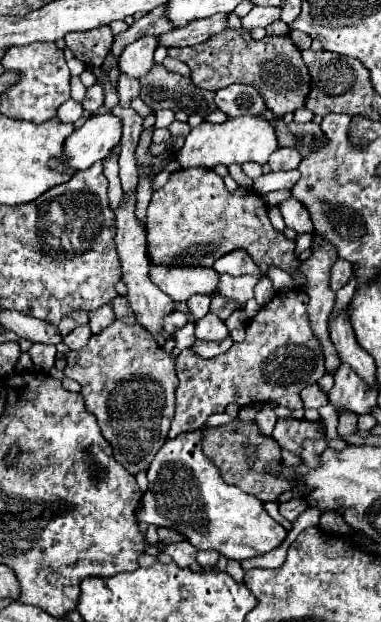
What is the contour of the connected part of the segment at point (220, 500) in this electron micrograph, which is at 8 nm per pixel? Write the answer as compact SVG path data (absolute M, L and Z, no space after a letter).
M202 430L168 440L148 468L148 490L142 496L138 520L180 532L198 550L218 550L230 560L248 560L280 546L288 532L268 516L264 504L250 494L226 486L202 452Z

